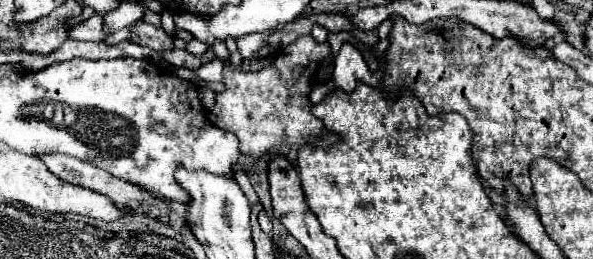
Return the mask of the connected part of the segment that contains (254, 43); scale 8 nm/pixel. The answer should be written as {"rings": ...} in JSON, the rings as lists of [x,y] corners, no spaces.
{"rings":[[[265,31],[265,33],[251,33],[251,35],[245,35],[241,39],[237,39],[237,47],[239,47],[239,53],[243,57],[243,61],[247,61],[259,47],[267,45],[267,37],[271,35],[271,31]]]}

